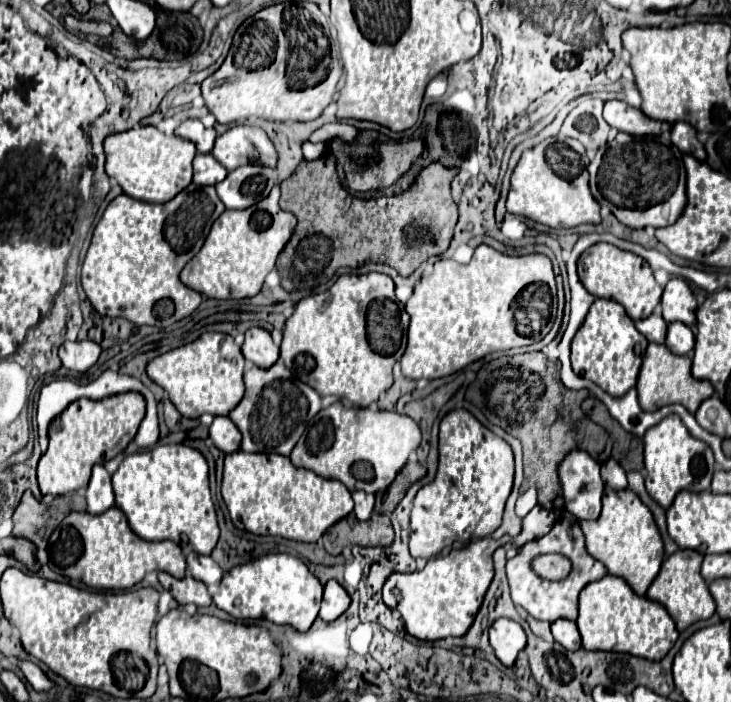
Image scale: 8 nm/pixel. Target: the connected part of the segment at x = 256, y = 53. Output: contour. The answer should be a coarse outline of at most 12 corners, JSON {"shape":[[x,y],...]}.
{"shape":[[284,9],[236,29],[202,97],[218,123],[312,121],[332,103],[332,55],[314,89],[290,89]]}

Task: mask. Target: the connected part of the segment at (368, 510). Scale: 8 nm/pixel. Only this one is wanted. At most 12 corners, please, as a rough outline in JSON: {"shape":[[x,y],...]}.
{"shape":[[354,491],[354,513],[366,521],[374,509],[374,495]]}

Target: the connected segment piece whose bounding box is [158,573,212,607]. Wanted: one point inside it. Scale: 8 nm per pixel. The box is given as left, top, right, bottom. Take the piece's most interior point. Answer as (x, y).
(188, 590)

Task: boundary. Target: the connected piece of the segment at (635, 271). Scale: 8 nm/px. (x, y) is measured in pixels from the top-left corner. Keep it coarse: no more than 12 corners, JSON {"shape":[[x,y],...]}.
{"shape":[[596,243],[578,259],[582,285],[634,321],[662,299],[650,265]]}

